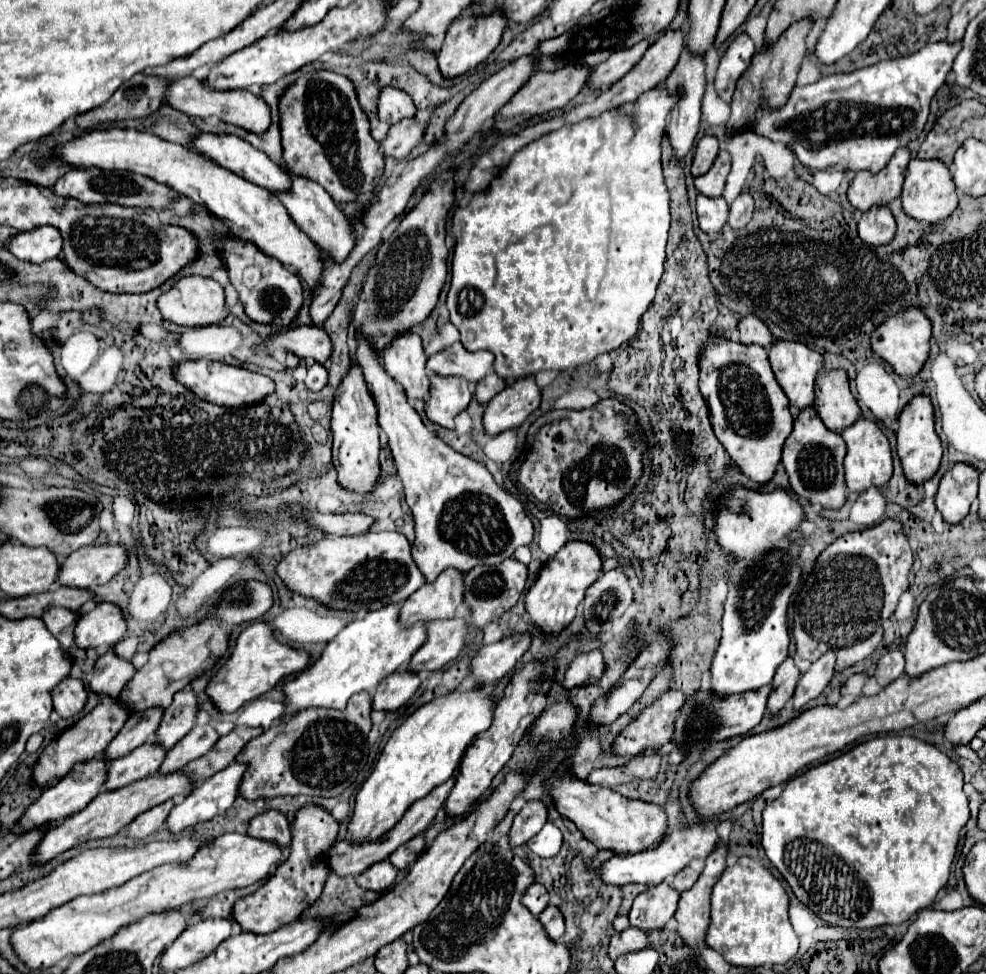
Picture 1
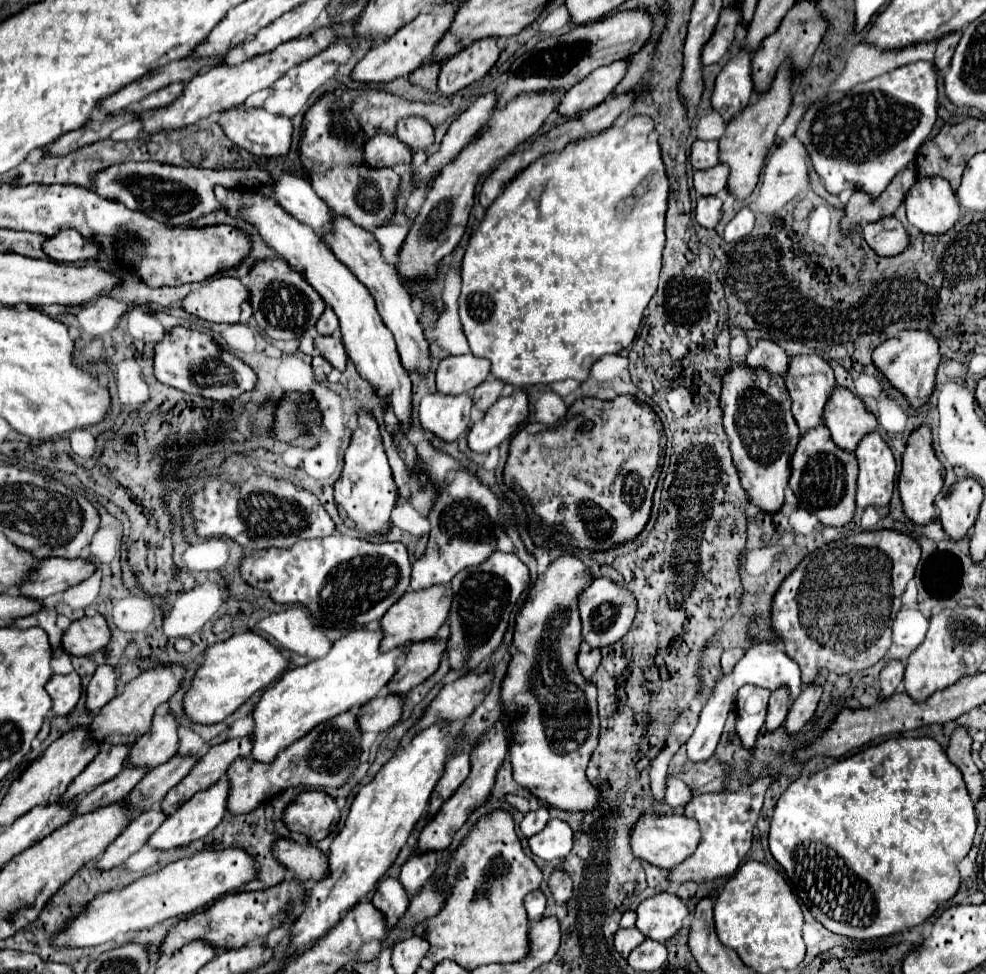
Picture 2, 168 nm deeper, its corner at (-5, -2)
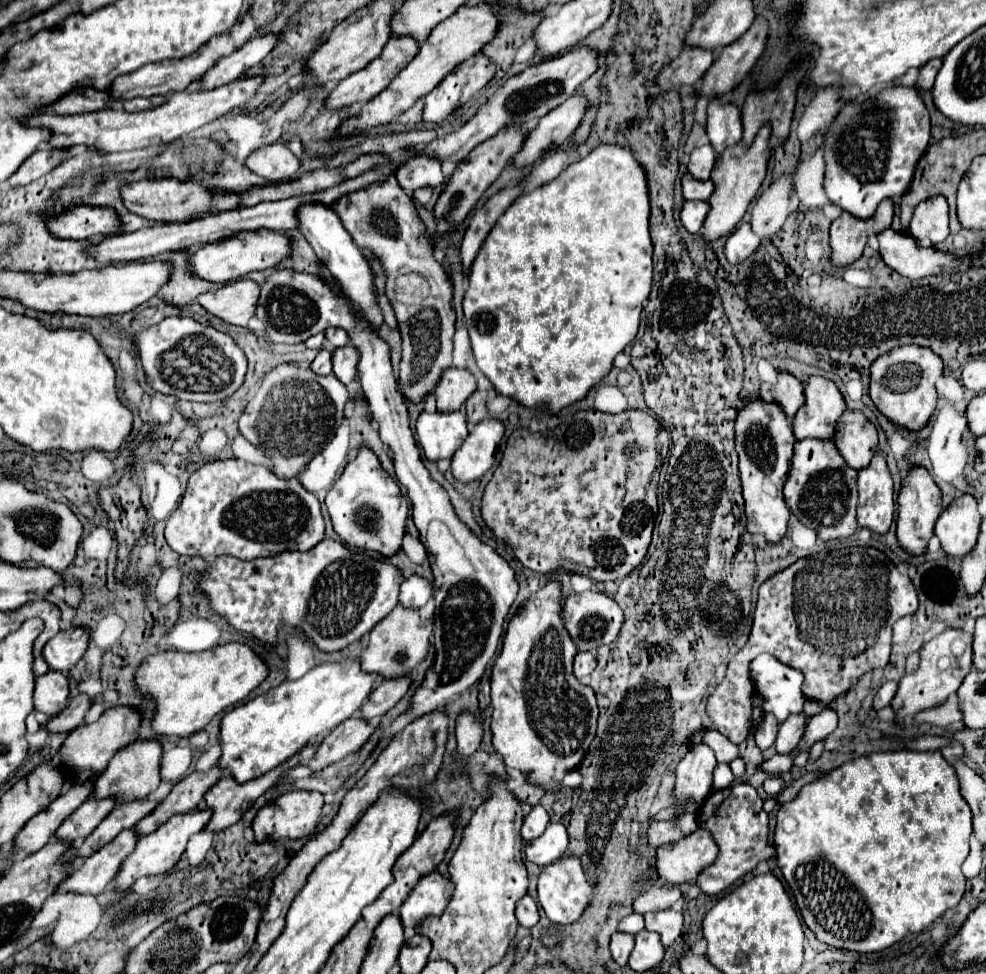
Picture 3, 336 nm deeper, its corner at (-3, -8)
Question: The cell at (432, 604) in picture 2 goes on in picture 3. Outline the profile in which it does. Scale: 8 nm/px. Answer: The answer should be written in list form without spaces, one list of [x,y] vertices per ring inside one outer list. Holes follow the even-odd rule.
[[[401,604],[393,608],[389,616],[385,616],[369,634],[369,642],[361,652],[361,670],[375,672],[379,678],[401,678],[409,676],[413,668],[425,660],[429,650],[429,636],[433,634],[433,624],[423,622],[419,618],[419,610],[403,608]]]

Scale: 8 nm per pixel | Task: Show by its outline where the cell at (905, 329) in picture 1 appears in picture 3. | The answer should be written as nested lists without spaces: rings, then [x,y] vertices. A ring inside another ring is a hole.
[[[899,346],[889,354],[879,356],[871,366],[871,384],[869,396],[877,410],[893,424],[917,432],[927,426],[935,406],[937,390],[935,382],[943,374],[943,360],[923,346]]]

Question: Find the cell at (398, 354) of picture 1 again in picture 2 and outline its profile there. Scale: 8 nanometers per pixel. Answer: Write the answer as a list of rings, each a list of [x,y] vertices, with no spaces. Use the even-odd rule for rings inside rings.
[[[331,212],[333,218],[333,226],[331,230],[323,236],[323,242],[329,246],[329,250],[343,262],[347,264],[347,268],[357,276],[357,280],[361,280],[361,284],[365,284],[371,292],[371,296],[375,298],[375,306],[379,316],[383,318],[383,324],[391,330],[395,342],[397,342],[397,352],[401,358],[403,368],[409,374],[419,374],[425,376],[431,370],[431,356],[429,356],[429,342],[423,336],[423,328],[419,326],[419,318],[411,306],[411,296],[409,292],[401,286],[399,278],[397,278],[397,270],[393,266],[387,266],[387,262],[381,258],[379,254],[379,244],[373,238],[371,232],[363,230],[361,226],[355,226],[347,216],[339,216],[335,212]]]

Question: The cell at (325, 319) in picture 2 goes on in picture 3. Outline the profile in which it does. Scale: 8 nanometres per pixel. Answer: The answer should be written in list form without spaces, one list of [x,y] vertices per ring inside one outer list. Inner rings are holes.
[[[329,328],[327,330],[327,342],[333,348],[341,348],[341,346],[349,344],[349,336],[347,336],[347,332],[343,328]]]

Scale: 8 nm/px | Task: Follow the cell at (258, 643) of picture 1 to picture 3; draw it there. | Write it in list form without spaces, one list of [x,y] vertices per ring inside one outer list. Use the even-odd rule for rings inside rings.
[[[223,644],[203,652],[157,652],[147,656],[135,670],[135,688],[143,698],[155,702],[151,728],[159,736],[191,736],[227,706],[247,698],[269,670],[245,644]]]

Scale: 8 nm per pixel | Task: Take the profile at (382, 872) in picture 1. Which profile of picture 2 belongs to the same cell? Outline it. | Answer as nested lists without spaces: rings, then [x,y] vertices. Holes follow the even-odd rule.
[[[387,876],[379,882],[375,896],[373,896],[373,904],[375,904],[375,908],[379,908],[385,914],[387,924],[395,926],[399,916],[405,912],[409,898],[407,898],[407,892],[403,890],[401,882],[393,876]]]

